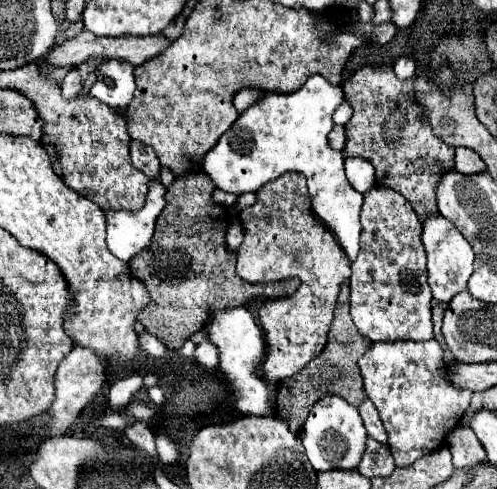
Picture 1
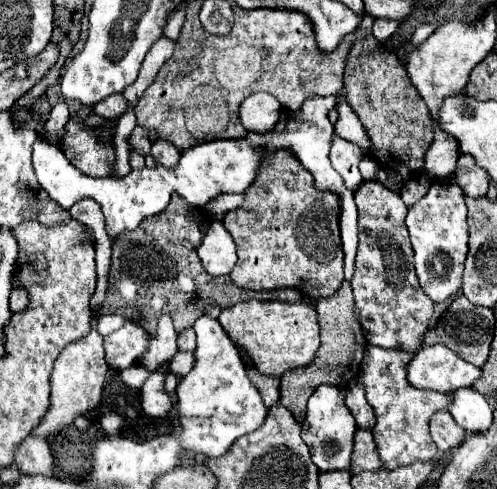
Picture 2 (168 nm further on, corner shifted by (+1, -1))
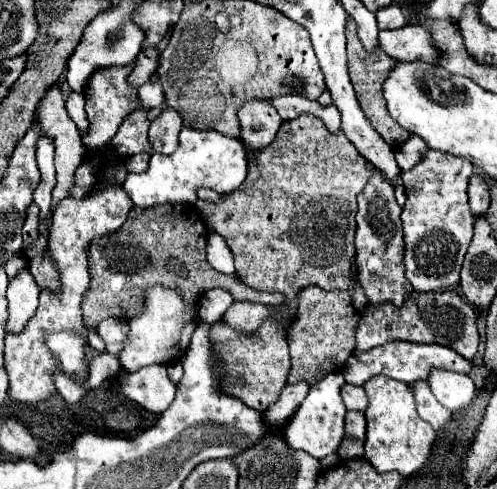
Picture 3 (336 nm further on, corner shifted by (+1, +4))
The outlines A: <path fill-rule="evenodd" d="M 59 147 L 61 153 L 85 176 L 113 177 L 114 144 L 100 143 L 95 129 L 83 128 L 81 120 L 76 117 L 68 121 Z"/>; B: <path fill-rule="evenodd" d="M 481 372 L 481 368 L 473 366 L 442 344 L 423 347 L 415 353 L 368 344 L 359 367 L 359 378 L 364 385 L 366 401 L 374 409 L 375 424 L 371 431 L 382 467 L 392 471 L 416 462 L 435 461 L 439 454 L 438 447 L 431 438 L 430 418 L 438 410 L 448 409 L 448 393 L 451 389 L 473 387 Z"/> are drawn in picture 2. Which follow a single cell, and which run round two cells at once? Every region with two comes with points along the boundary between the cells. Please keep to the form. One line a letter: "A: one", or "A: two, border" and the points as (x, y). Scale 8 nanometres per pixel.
A: one
B: two, border (413, 353), (404, 365), (407, 381), (416, 388), (445, 392), (447, 394)

